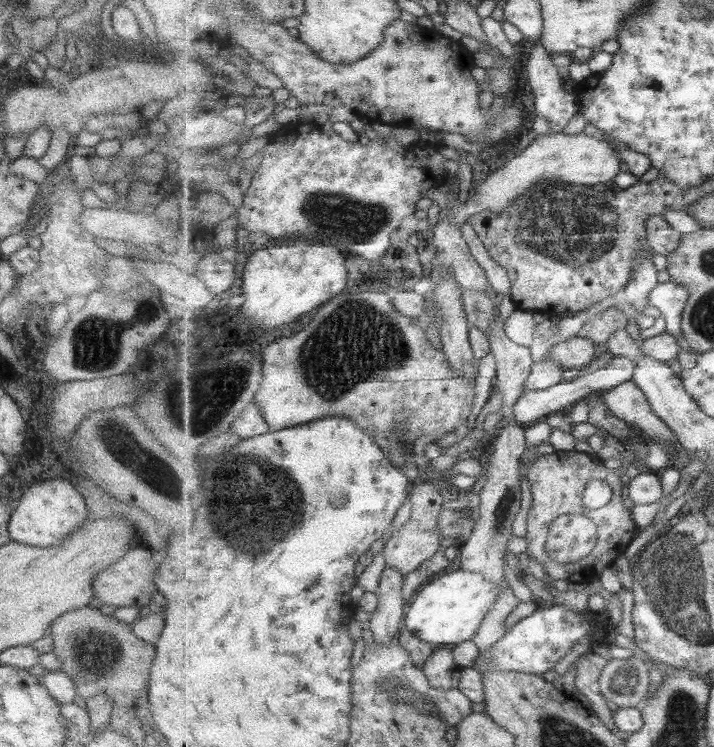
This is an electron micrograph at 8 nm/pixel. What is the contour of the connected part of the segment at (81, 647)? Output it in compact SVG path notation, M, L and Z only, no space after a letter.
M90 605L71 610L55 618L51 622L50 632L54 644L53 653L62 661L61 672L66 673L76 685L77 696L88 700L94 696L108 695L114 701L114 705L118 704L134 712L142 724L154 726L148 699L150 670L156 656L154 644L138 638L126 621L119 621L113 614L102 614L100 609L92 608Z

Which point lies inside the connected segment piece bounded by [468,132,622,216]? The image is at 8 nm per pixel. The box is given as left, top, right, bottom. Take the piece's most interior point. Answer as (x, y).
(581, 159)

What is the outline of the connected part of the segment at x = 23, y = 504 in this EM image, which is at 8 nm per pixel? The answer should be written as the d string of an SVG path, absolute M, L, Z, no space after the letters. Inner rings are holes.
M44 480L24 489L8 521L12 541L30 546L52 546L76 530L87 518L86 503L78 489L68 480Z

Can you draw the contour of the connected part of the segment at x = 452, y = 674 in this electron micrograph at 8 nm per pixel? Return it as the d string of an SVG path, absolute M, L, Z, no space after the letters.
M438 647L423 669L434 688L448 691L459 689L465 667L455 659L454 650Z

